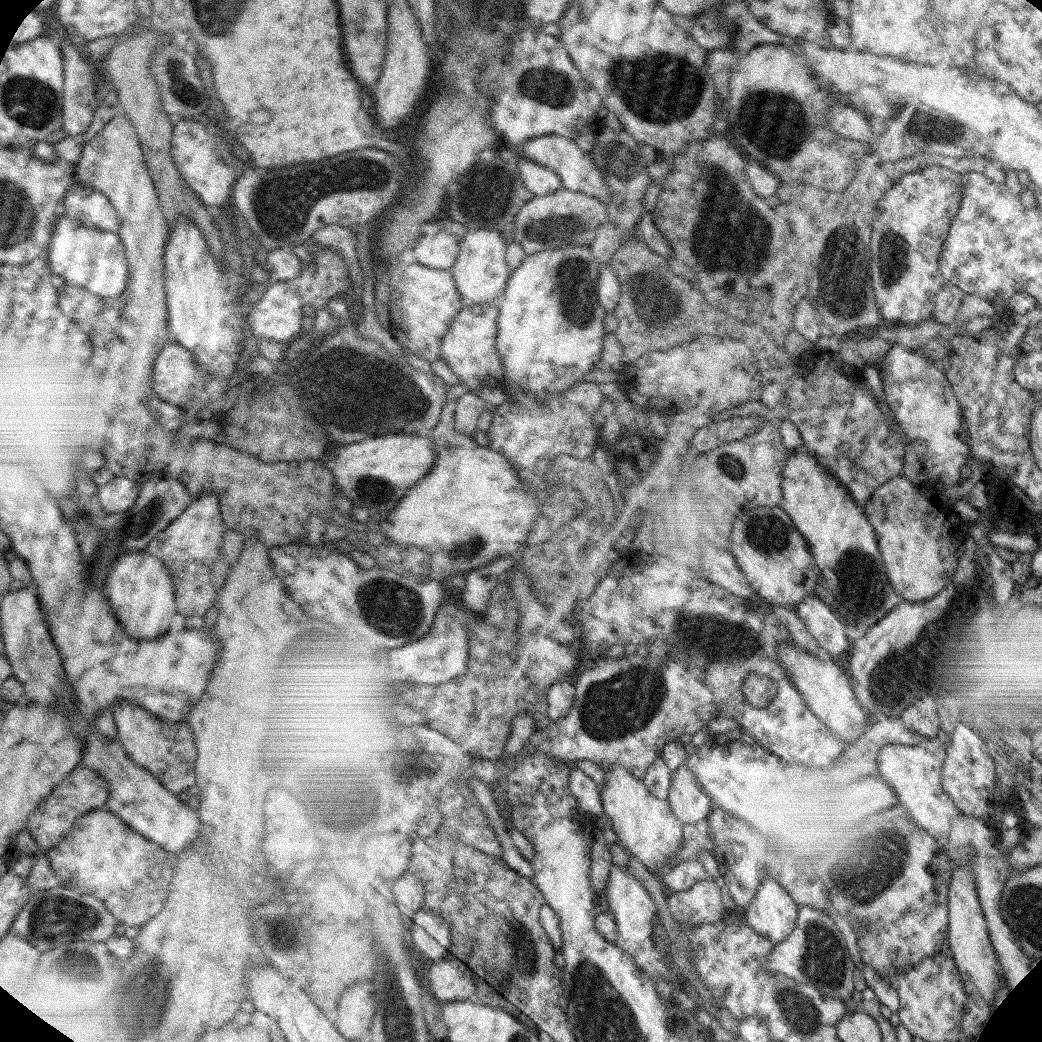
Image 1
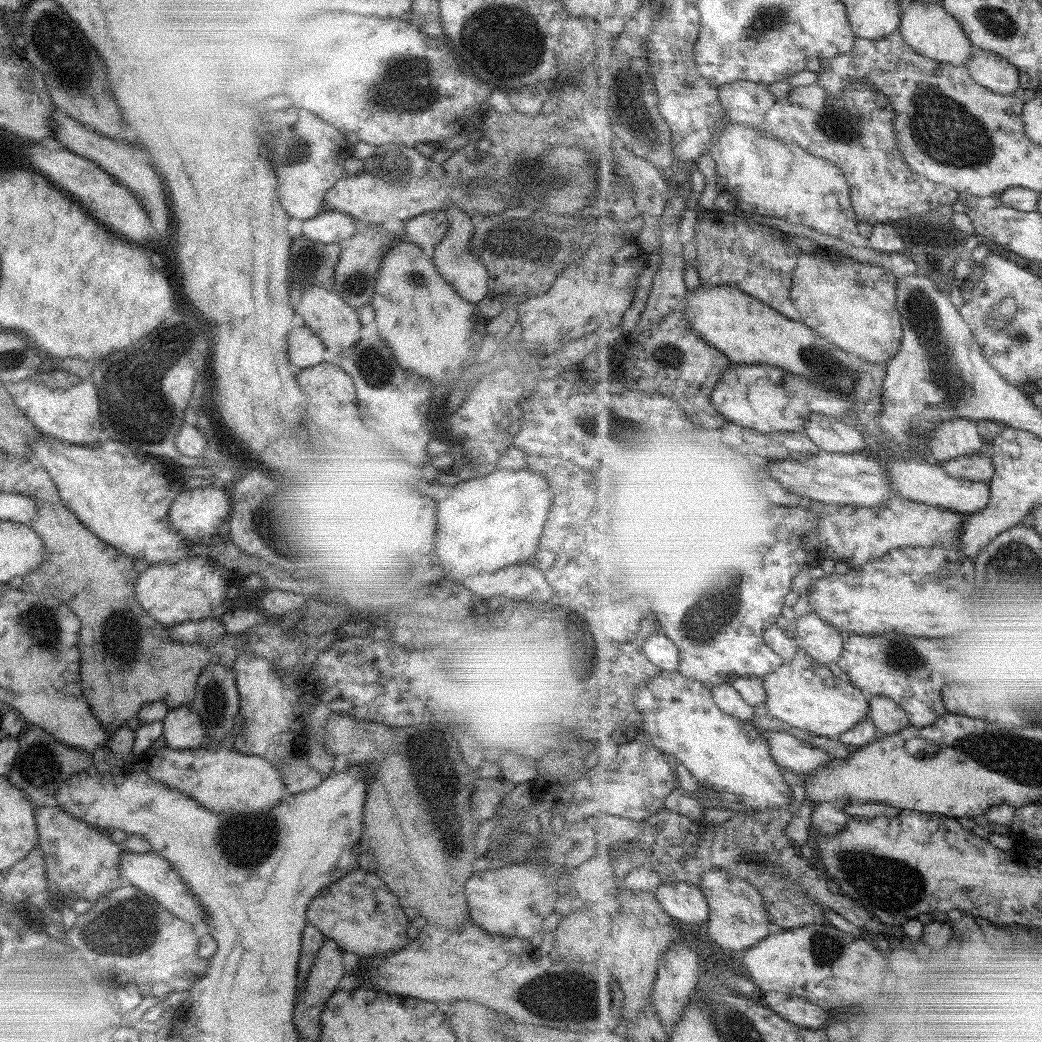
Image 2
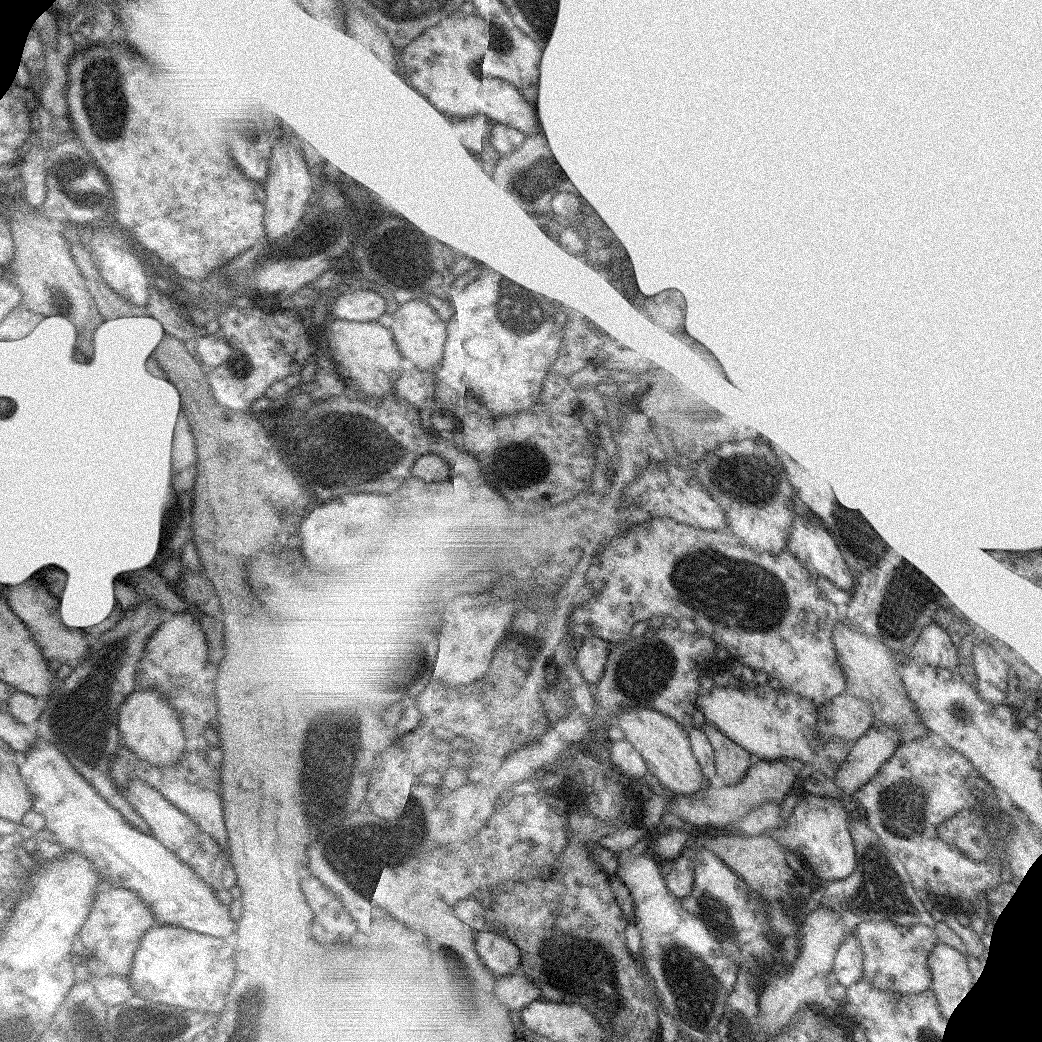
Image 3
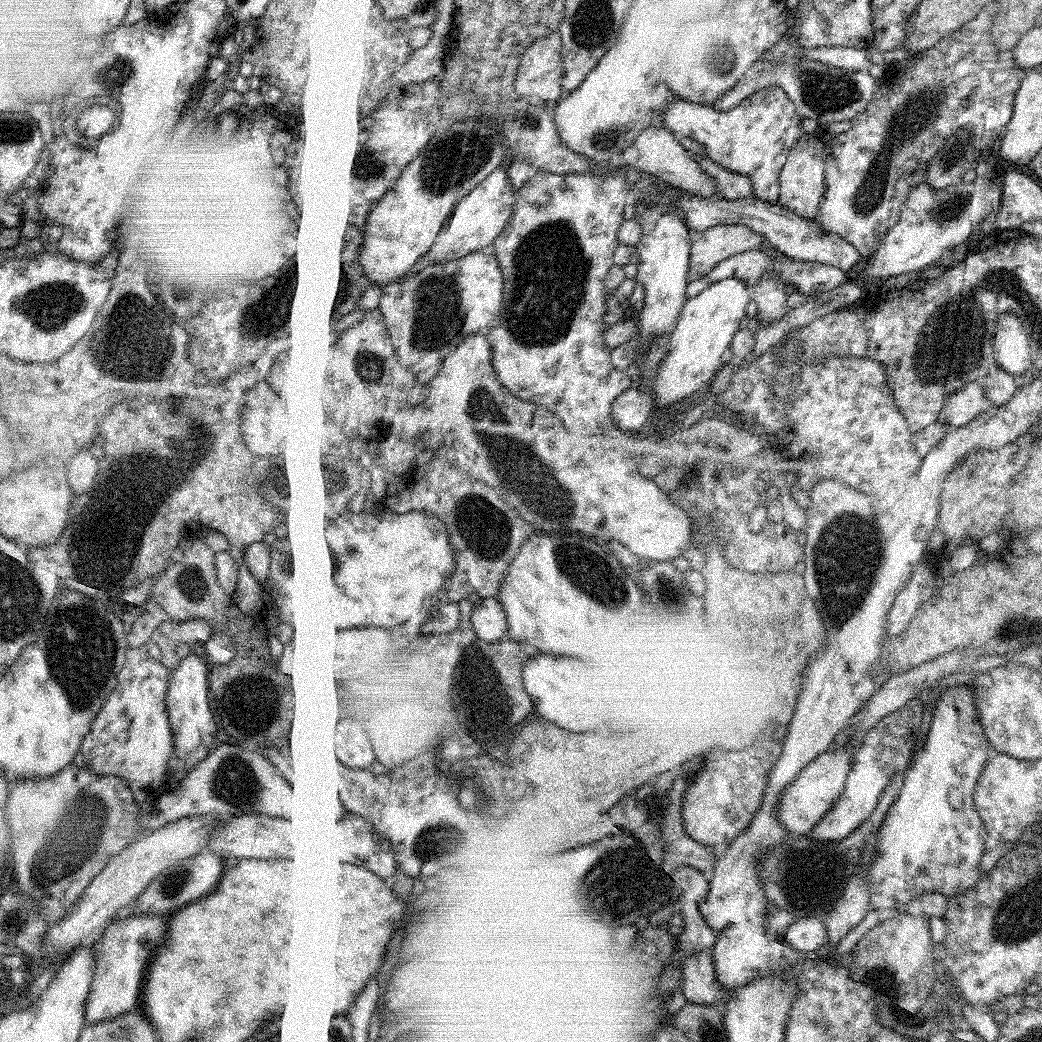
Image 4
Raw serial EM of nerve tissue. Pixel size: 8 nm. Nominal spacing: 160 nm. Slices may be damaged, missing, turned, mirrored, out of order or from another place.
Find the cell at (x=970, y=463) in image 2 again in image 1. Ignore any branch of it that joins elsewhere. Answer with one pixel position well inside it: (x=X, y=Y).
(x=859, y=761)

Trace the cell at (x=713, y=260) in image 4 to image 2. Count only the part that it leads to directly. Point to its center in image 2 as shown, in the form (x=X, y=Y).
(x=824, y=645)

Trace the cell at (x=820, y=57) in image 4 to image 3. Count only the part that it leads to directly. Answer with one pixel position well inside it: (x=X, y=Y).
(x=849, y=967)

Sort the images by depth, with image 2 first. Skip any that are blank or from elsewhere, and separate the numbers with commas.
2, 1, 3, 4

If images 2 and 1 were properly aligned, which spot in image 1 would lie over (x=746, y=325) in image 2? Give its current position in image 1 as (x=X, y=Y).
(x=818, y=490)

